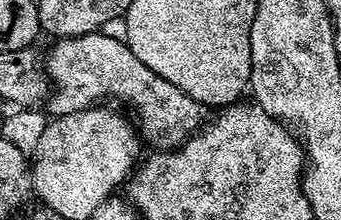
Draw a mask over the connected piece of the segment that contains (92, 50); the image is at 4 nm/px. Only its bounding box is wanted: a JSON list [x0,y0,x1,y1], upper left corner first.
[43,31,203,151]

